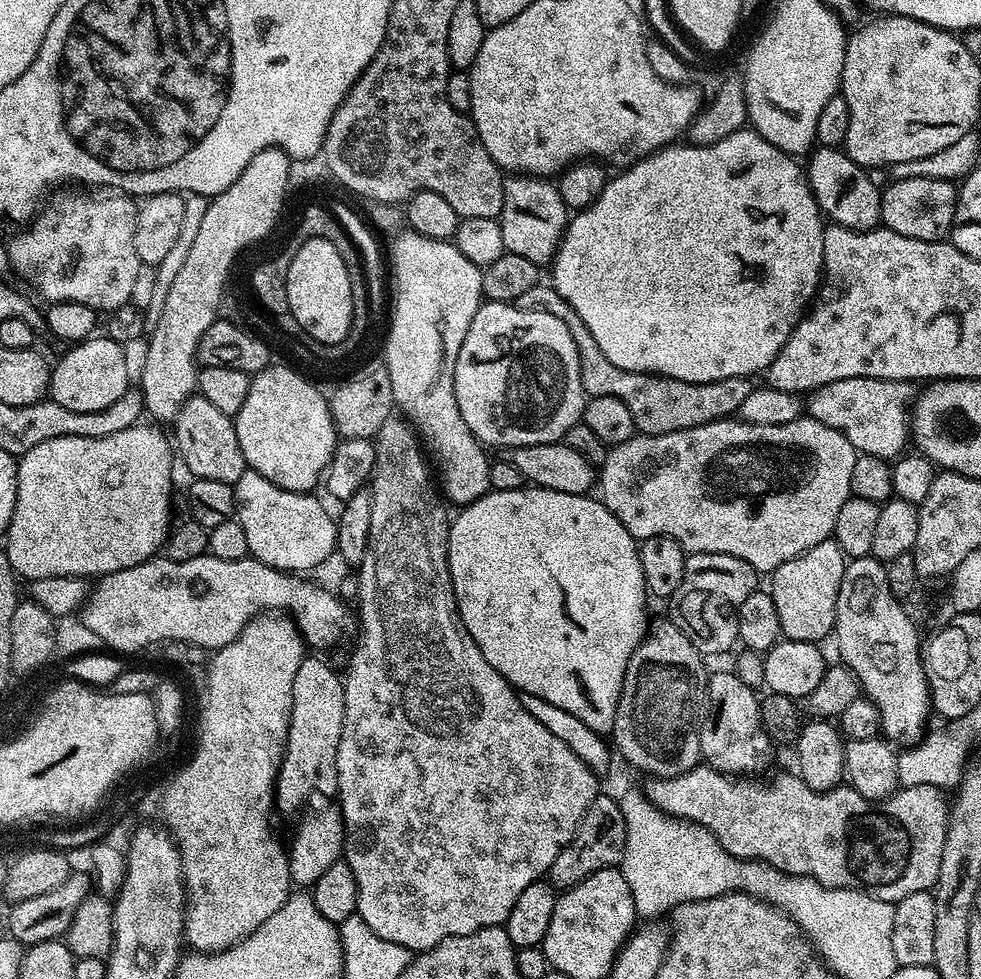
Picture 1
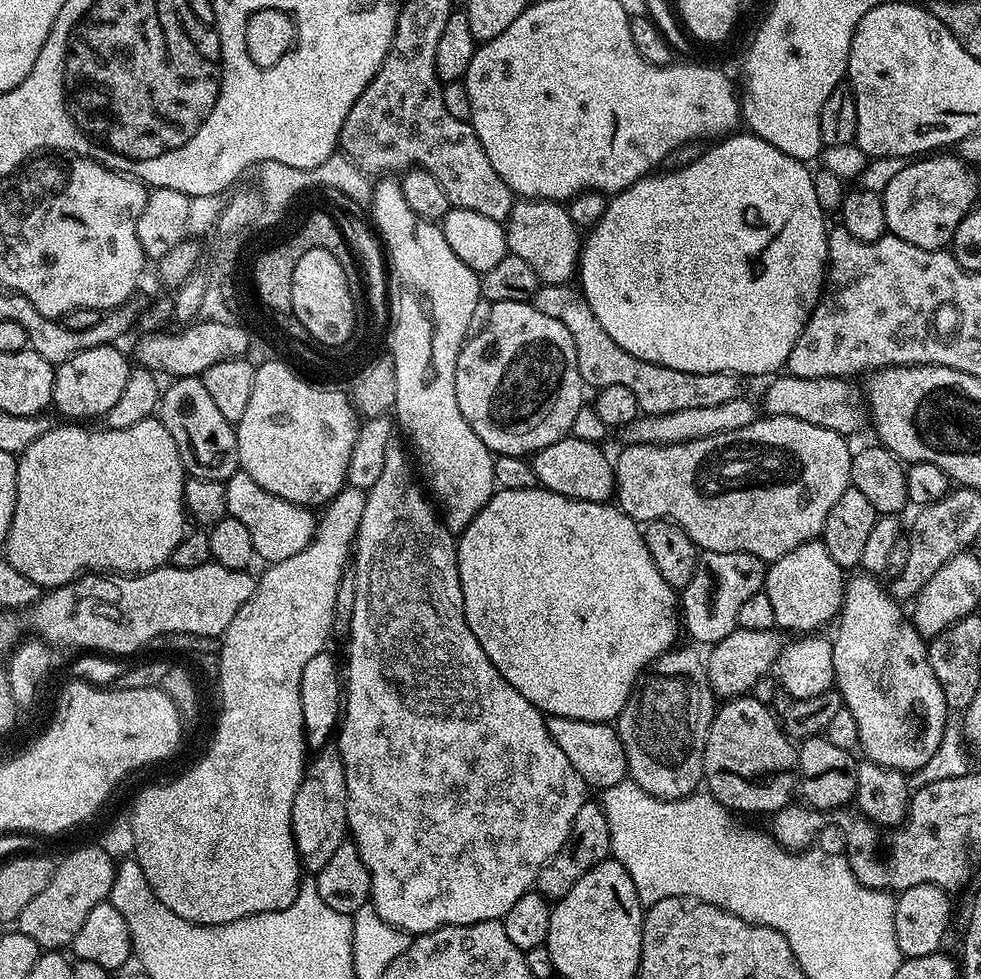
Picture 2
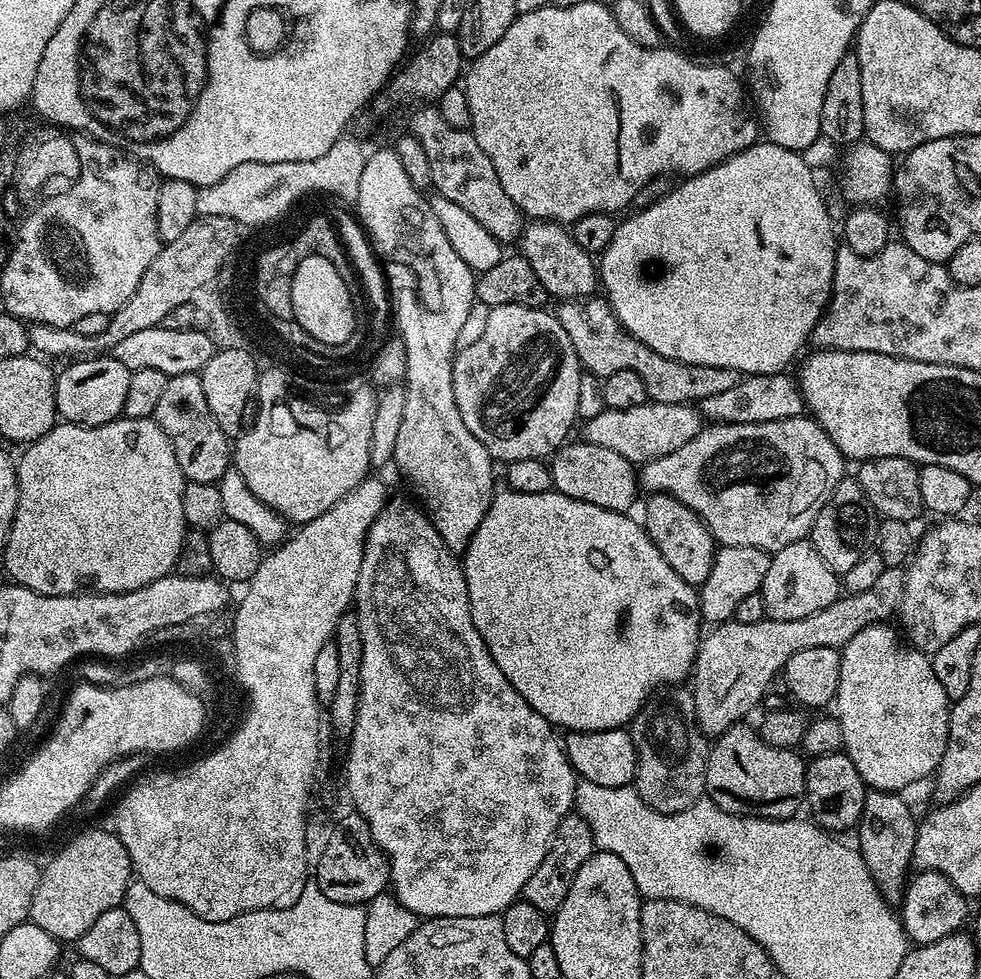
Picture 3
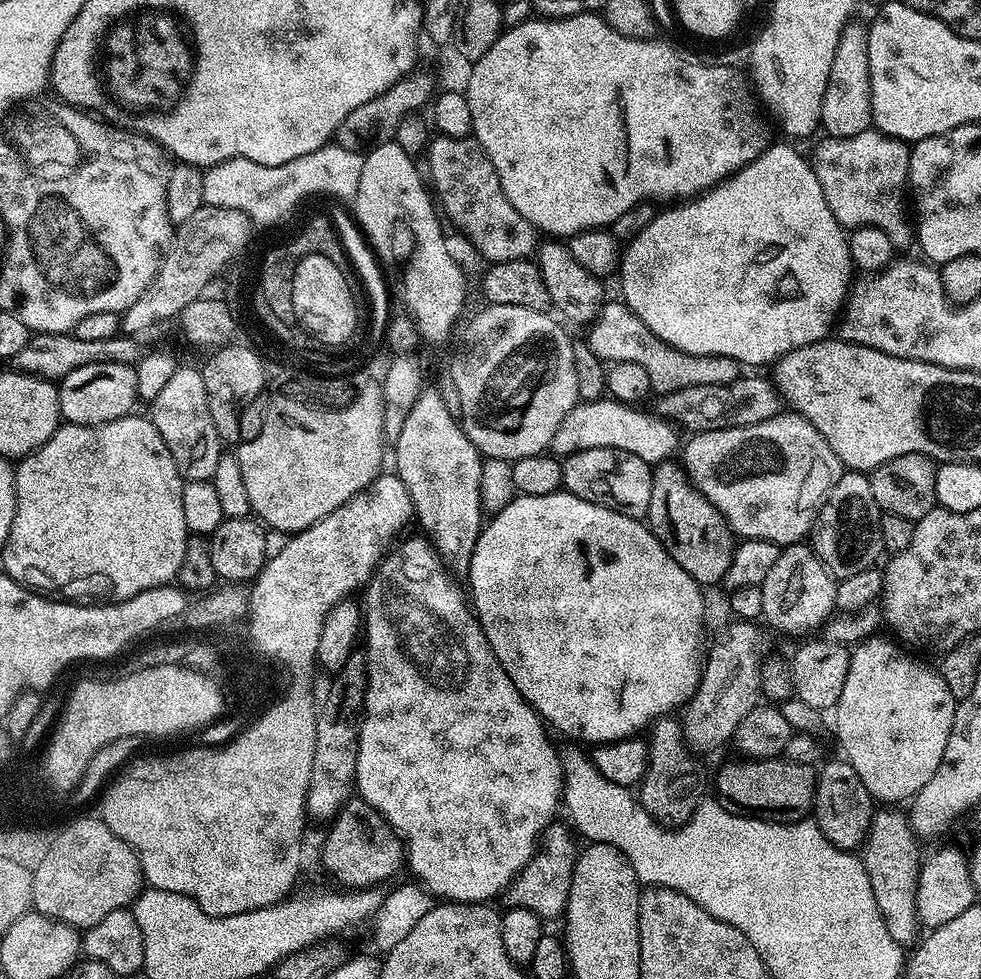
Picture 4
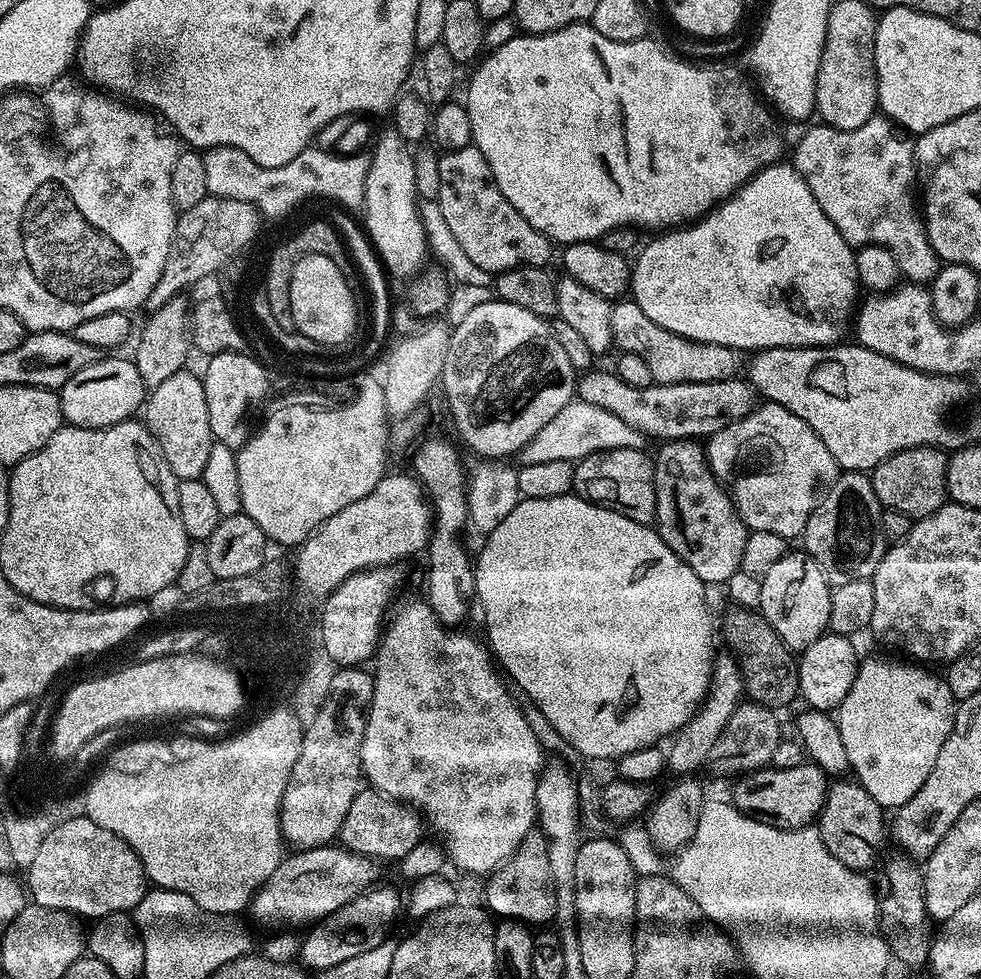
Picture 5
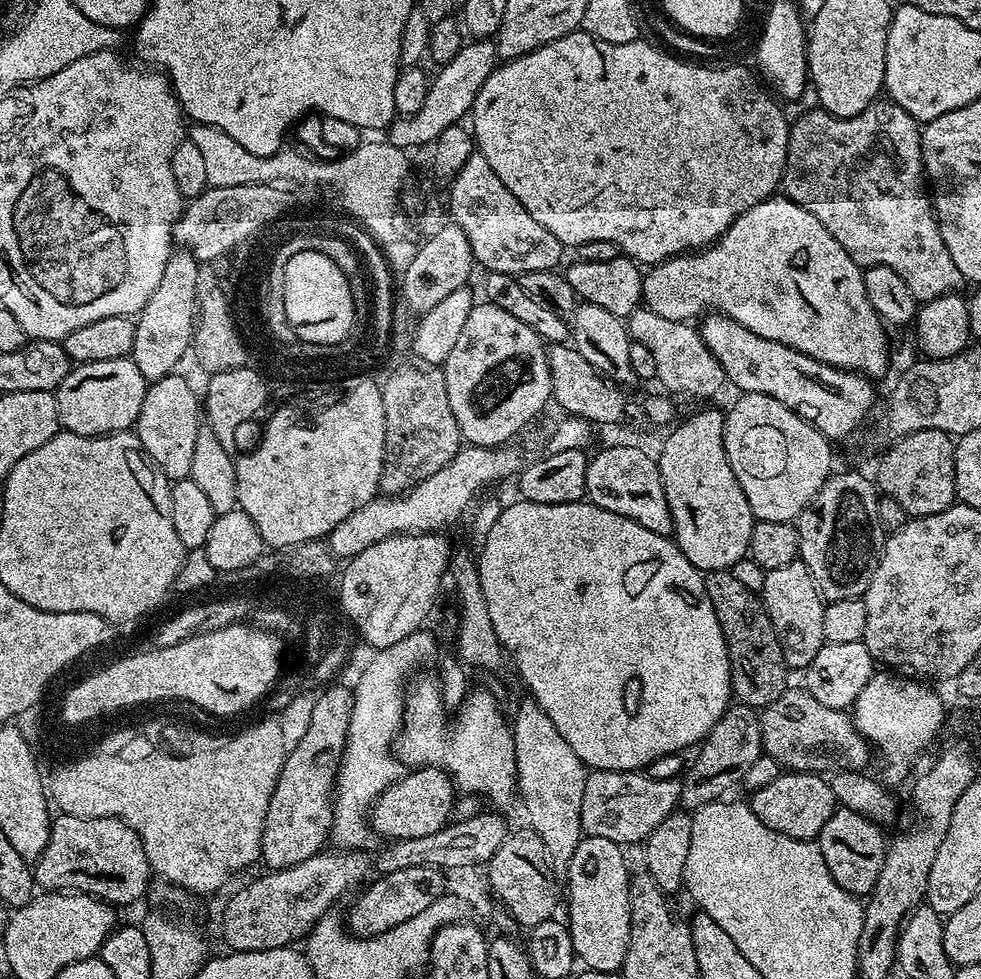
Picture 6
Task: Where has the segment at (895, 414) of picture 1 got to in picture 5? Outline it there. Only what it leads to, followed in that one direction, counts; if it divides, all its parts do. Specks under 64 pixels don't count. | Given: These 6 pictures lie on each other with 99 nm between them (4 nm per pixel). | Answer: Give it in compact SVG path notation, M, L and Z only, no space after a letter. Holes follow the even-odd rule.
M588 370L577 379L576 396L590 402L590 406L600 406L617 418L622 418L626 426L634 426L645 438L653 436L656 442L670 440L696 440L711 438L726 426L747 416L754 407L754 389L747 379L733 378L722 382L686 382L685 384L657 384L650 386L626 386L615 371L596 372Z

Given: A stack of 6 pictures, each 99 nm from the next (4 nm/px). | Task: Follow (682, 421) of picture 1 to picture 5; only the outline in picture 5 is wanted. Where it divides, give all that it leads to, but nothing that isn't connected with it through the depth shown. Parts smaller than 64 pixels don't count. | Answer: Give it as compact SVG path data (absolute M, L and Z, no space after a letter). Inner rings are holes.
M621 298L612 306L610 314L612 343L620 352L638 354L650 366L650 374L657 384L685 384L686 382L722 382L737 375L737 353L721 344L707 344L674 334L658 322L646 318L631 298Z

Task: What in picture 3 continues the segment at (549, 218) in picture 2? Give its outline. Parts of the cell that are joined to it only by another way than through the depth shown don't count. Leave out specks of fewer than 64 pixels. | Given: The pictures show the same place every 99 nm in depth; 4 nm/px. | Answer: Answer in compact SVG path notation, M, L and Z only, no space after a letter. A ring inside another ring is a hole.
M532 220L525 223L518 241L519 251L534 266L534 274L538 274L538 282L546 286L549 297L557 301L578 300L588 298L598 288L598 264L593 253L582 250L578 242L574 242L571 231L555 220Z

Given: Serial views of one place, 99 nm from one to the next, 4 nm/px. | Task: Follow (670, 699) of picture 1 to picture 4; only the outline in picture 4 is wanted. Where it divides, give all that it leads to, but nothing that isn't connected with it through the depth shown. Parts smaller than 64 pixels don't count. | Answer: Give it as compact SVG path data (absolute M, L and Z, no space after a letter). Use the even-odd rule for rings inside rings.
M661 718L651 725L648 740L648 769L643 780L638 785L638 799L640 805L647 810L657 824L665 826L679 826L685 824L692 817L697 804L702 799L700 793L700 768L695 764L693 753L689 750L684 739L684 730L679 719Z

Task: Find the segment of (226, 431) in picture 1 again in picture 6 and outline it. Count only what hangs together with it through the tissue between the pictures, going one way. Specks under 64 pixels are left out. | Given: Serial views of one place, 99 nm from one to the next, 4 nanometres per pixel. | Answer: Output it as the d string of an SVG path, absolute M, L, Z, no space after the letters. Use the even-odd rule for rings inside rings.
M173 374L161 380L151 381L142 398L142 410L138 414L134 431L145 456L160 469L169 482L191 477L190 466L194 462L194 446L198 446L198 434L202 427L202 400L192 389L192 384L181 374Z

